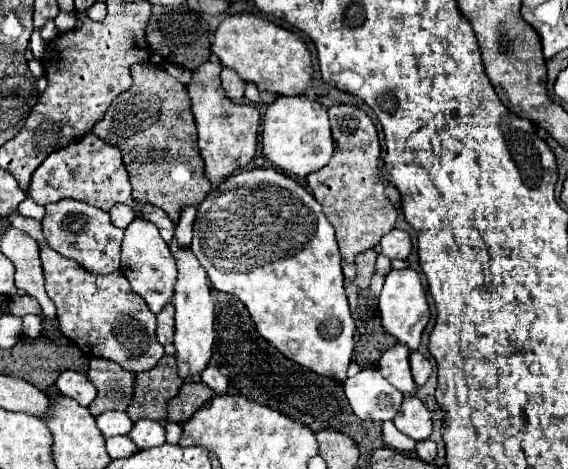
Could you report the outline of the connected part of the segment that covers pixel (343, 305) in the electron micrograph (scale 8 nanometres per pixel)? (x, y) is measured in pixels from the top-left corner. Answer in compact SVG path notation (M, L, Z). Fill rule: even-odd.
M253 168L229 176L199 206L193 242L203 242L203 250L207 250L207 258L197 260L205 268L211 286L237 296L249 310L257 332L271 346L299 364L309 364L307 368L319 374L347 378L345 372L356 343L355 321L343 290L335 230L325 218L321 204L299 182L273 168Z

